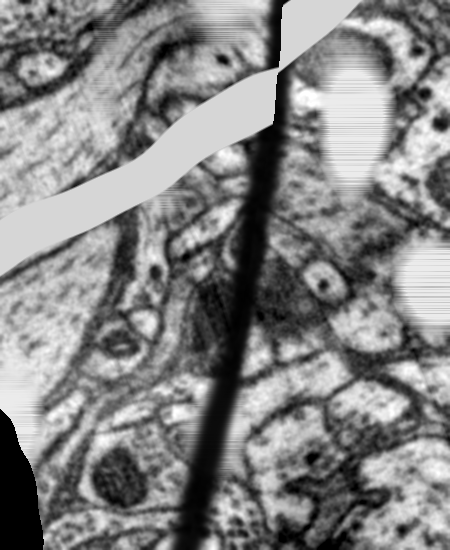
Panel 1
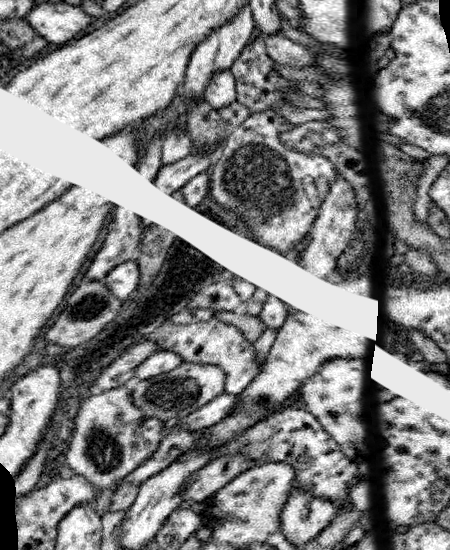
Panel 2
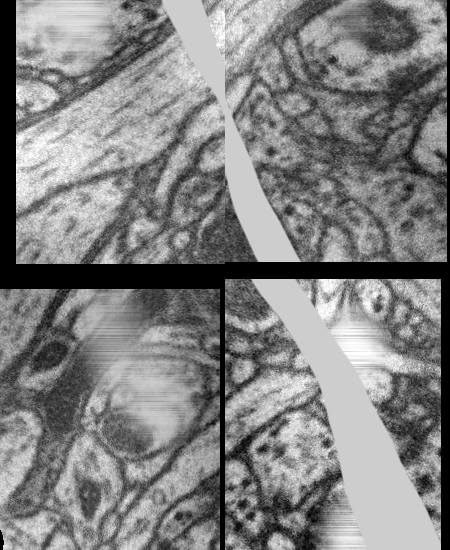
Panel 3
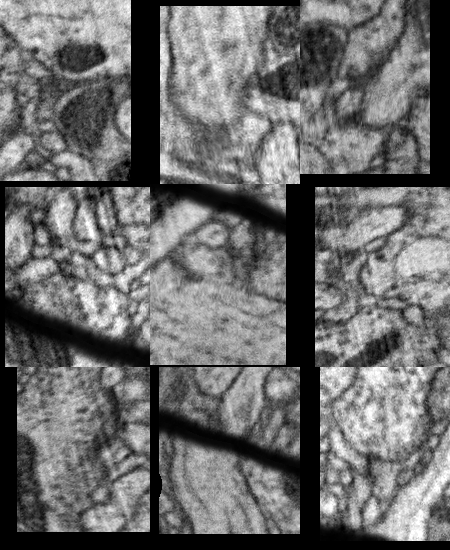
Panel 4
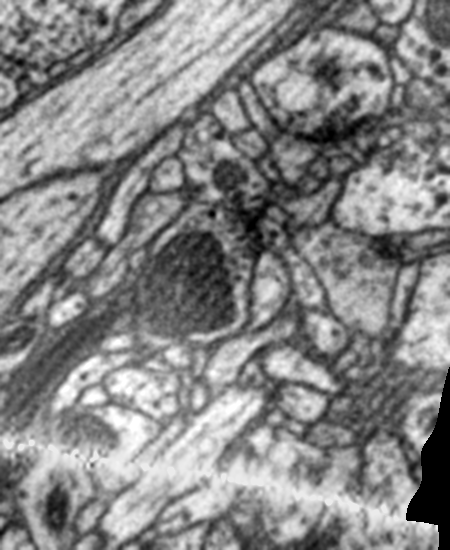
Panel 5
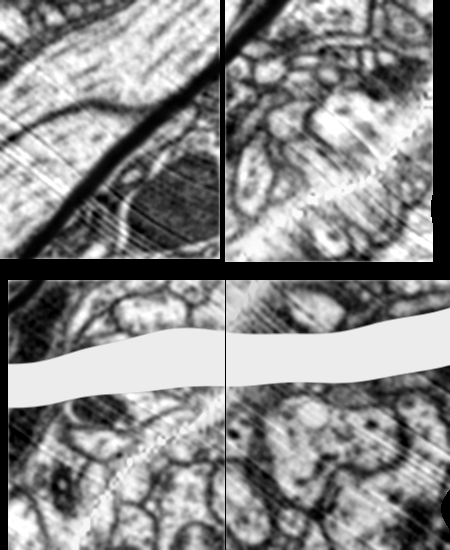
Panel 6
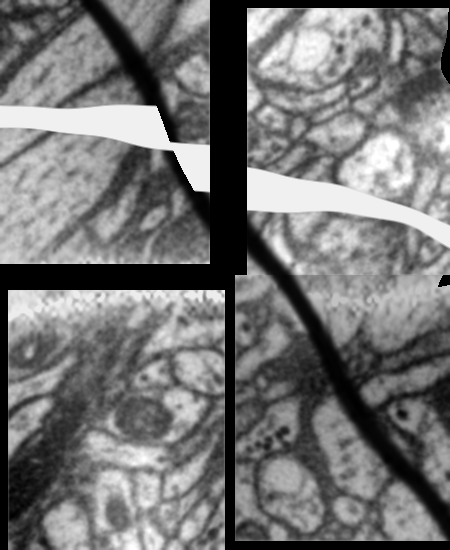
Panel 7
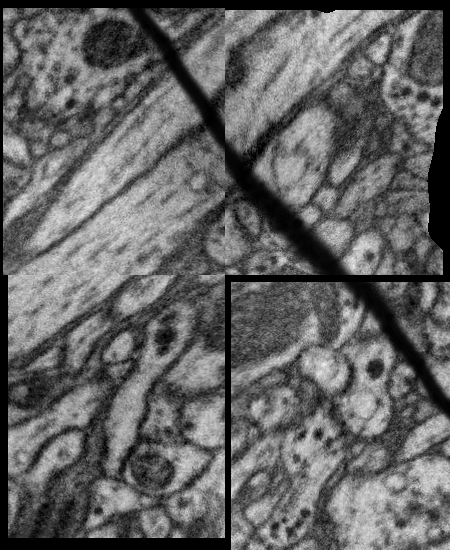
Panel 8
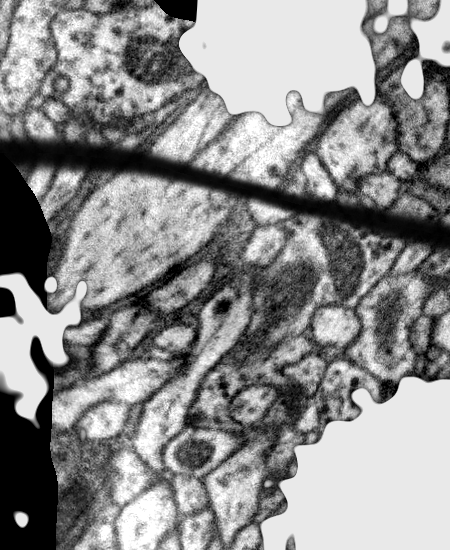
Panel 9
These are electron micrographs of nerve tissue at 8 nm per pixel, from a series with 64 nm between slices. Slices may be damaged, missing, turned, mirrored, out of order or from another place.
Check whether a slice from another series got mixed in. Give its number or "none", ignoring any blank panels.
4

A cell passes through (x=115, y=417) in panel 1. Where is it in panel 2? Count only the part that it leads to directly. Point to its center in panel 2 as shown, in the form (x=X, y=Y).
(x=122, y=370)

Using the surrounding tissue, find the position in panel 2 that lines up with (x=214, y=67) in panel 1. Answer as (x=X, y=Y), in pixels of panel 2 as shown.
(x=235, y=27)

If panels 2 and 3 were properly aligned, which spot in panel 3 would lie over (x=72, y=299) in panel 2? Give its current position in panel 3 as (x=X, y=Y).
(x=40, y=344)

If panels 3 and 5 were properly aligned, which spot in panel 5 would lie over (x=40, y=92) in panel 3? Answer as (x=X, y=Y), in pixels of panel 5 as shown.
(x=3, y=86)

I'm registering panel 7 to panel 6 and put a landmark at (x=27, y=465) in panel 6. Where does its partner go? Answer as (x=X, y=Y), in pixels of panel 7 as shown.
(x=65, y=482)

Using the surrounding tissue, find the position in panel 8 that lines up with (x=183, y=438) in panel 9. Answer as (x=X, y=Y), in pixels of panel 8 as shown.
(x=143, y=457)

